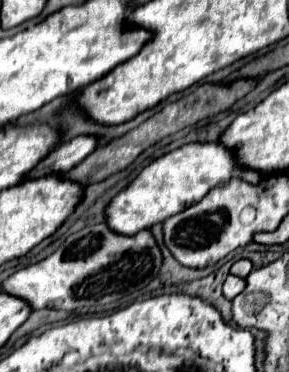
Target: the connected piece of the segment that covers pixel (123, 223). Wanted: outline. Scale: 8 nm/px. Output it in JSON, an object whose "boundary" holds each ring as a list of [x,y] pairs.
{"boundary":[[[201,142],[201,144],[181,146],[153,160],[133,178],[133,182],[127,188],[123,188],[117,196],[111,198],[111,202],[105,206],[107,226],[113,232],[119,232],[123,236],[133,236],[193,206],[209,192],[209,188],[229,178],[241,178],[249,184],[257,184],[261,180],[261,174],[257,170],[239,168],[233,152],[229,152],[219,142]]]}

